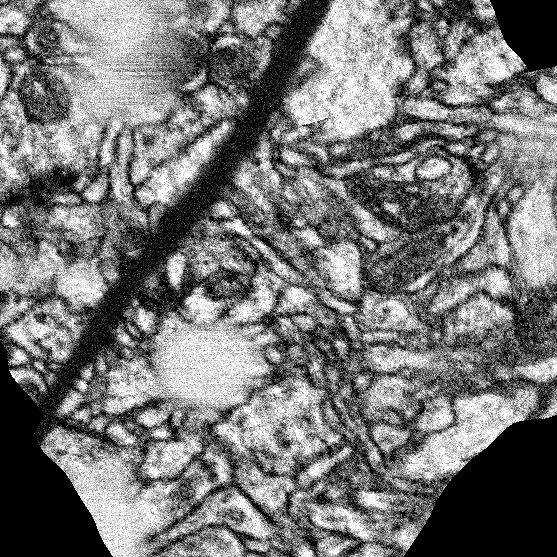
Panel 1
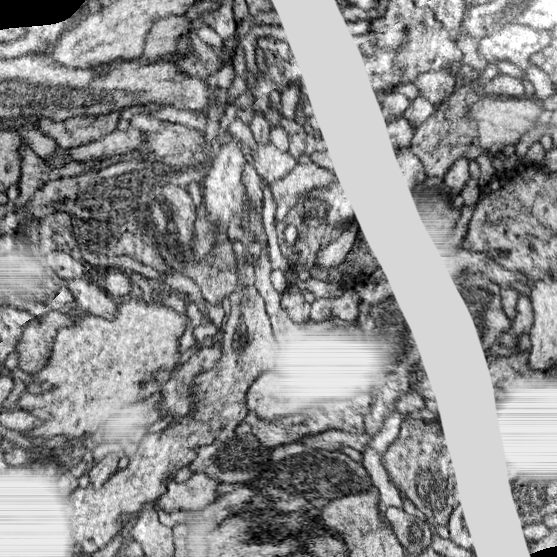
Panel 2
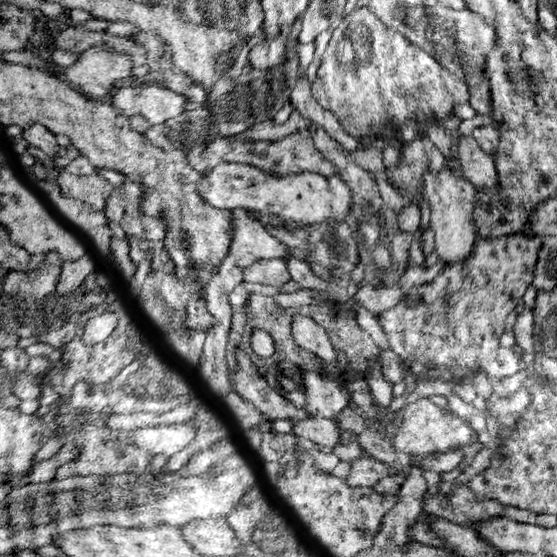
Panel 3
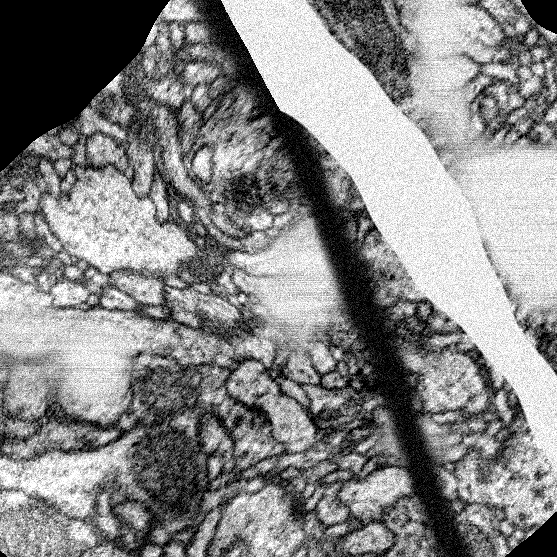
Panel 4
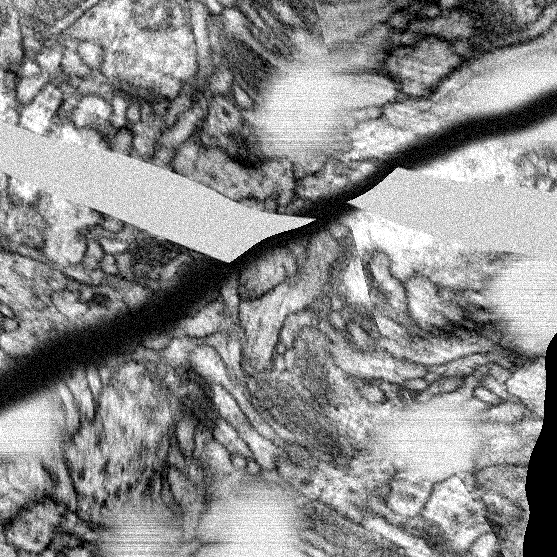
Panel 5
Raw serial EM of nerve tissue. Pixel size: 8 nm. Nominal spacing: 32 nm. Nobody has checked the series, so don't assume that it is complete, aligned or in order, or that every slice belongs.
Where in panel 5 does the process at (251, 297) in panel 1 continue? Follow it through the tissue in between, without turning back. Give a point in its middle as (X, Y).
(203, 325)

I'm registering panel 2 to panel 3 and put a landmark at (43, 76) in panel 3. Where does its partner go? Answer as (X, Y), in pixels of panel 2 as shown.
(114, 534)

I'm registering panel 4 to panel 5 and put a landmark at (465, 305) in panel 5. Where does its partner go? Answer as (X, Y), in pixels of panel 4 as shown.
(123, 157)

